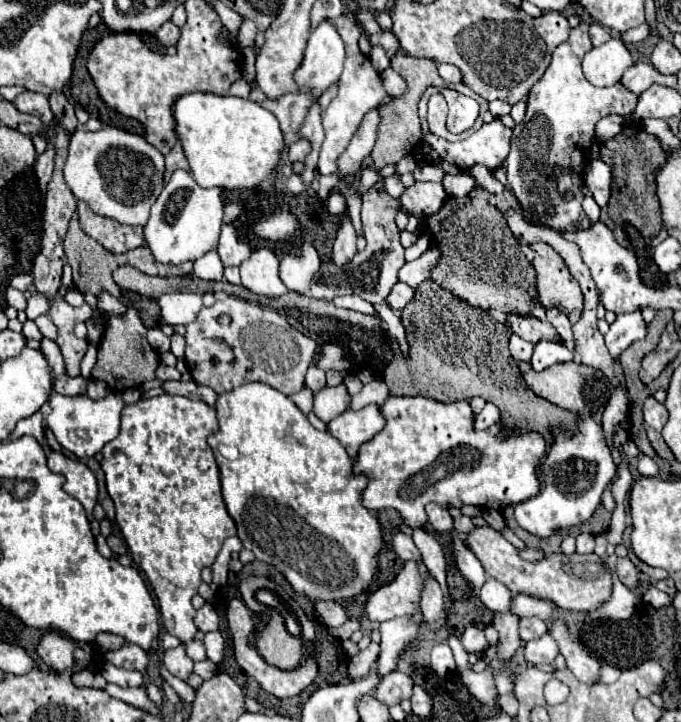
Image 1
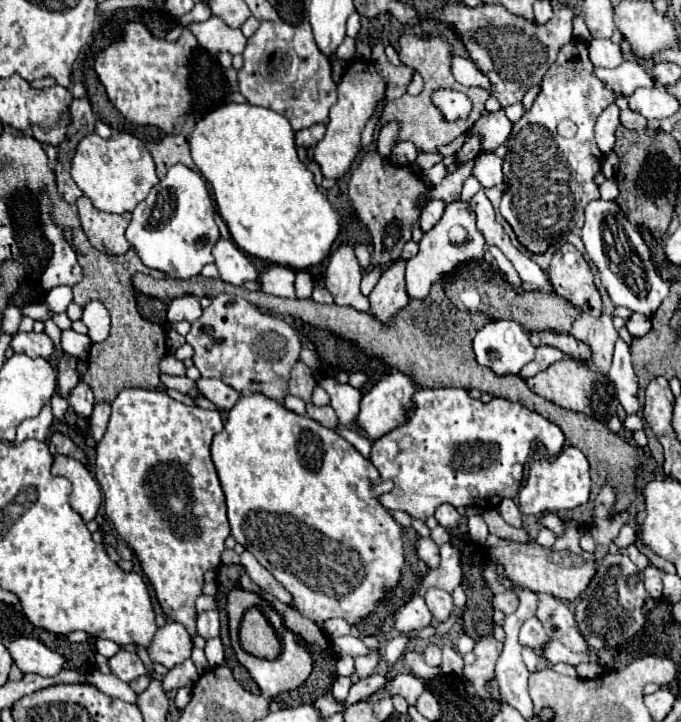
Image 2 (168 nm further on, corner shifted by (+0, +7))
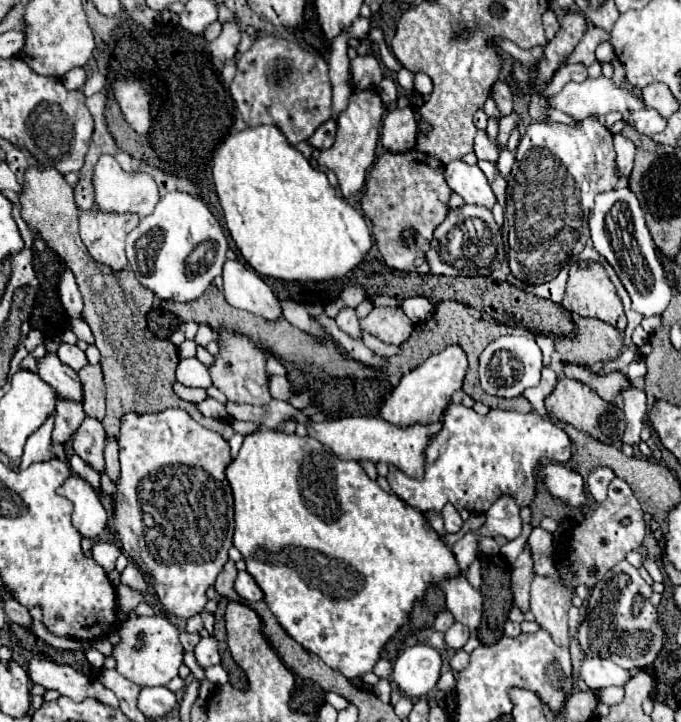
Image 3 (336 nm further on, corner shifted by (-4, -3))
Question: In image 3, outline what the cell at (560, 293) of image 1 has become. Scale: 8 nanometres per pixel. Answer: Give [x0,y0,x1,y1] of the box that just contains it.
[563,260,627,330]

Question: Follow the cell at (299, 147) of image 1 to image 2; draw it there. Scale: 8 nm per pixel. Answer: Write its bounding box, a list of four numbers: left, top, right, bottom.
[295,124,325,148]

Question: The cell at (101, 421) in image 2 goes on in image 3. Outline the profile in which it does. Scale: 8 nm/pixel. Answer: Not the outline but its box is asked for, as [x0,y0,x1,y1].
[105,440,119,484]

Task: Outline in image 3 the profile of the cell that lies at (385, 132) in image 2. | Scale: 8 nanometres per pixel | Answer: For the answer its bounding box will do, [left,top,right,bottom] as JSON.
[381,106,417,152]

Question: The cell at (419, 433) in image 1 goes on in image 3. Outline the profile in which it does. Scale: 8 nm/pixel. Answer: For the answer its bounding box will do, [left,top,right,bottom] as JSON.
[389,368,571,512]

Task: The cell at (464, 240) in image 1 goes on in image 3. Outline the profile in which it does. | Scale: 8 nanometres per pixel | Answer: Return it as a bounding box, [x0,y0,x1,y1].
[555,316,623,366]

